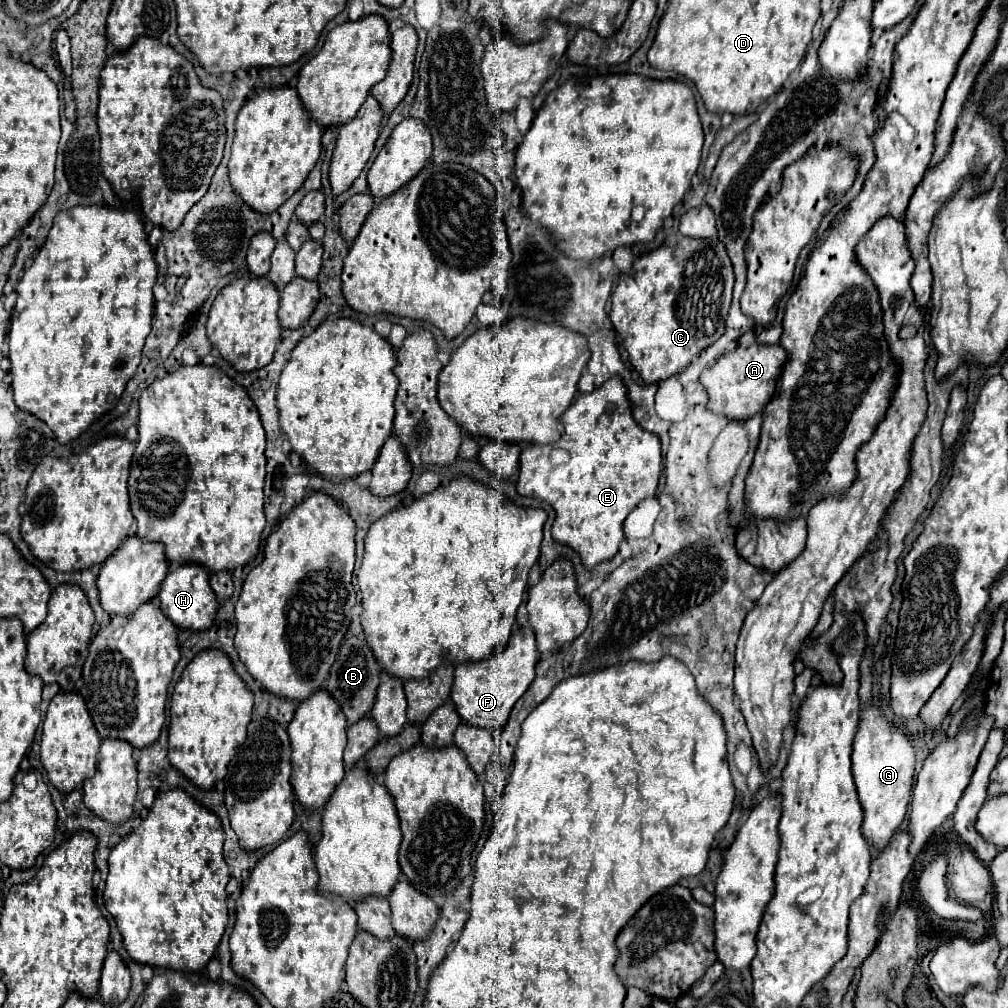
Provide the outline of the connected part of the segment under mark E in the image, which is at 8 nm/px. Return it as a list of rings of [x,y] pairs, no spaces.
[[[611,377],[595,391],[579,395],[563,413],[561,423],[565,425],[565,431],[559,441],[547,445],[529,443],[523,447],[519,459],[517,493],[523,497],[539,497],[555,509],[557,517],[553,523],[553,539],[575,549],[583,567],[593,571],[593,567],[617,555],[619,543],[625,539],[623,521],[627,515],[643,499],[655,495],[663,469],[661,441],[655,433],[649,433],[635,423],[631,405],[627,401],[627,389],[619,377]]]

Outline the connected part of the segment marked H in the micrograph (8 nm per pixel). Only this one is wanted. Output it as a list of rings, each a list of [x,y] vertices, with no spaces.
[[[199,565],[175,567],[161,583],[157,599],[161,611],[167,615],[169,621],[173,621],[179,629],[191,629],[191,631],[205,631],[207,627],[211,627],[211,621],[215,621],[215,611],[219,607],[217,597],[209,587],[209,573],[205,571],[205,567]]]

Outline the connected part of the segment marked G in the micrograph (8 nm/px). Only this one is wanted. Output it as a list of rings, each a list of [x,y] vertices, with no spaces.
[[[871,703],[867,709],[861,711],[859,731],[853,743],[853,757],[857,757],[853,763],[853,777],[865,811],[863,837],[875,851],[881,851],[905,819],[913,787],[915,749],[909,735],[895,723],[887,721],[881,715],[879,707]]]

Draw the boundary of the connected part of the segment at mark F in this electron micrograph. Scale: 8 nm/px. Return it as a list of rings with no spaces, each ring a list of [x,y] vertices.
[[[519,629],[509,639],[507,647],[501,653],[491,655],[489,659],[477,663],[457,663],[451,701],[455,703],[461,721],[465,725],[483,727],[489,731],[503,731],[513,705],[535,679],[535,665],[537,665],[537,645],[531,629]]]

